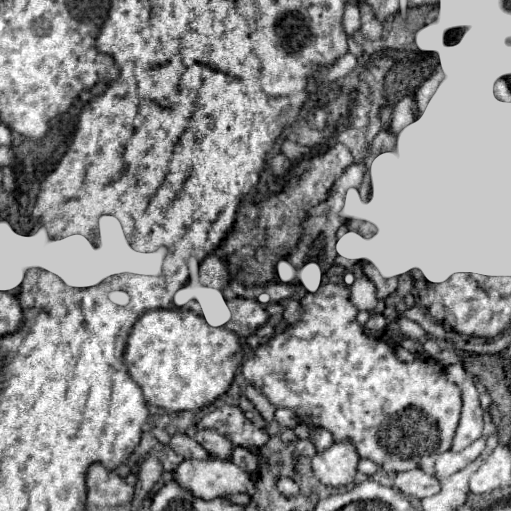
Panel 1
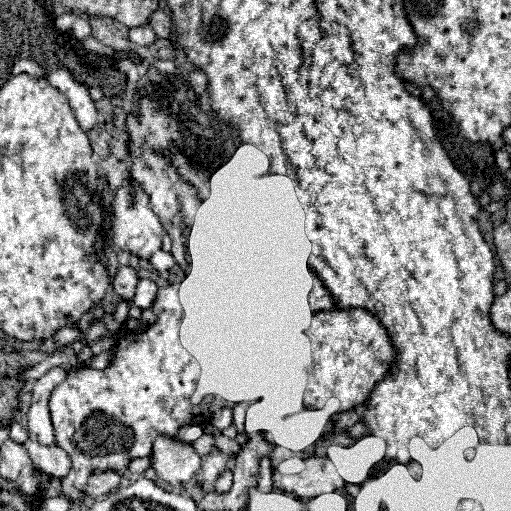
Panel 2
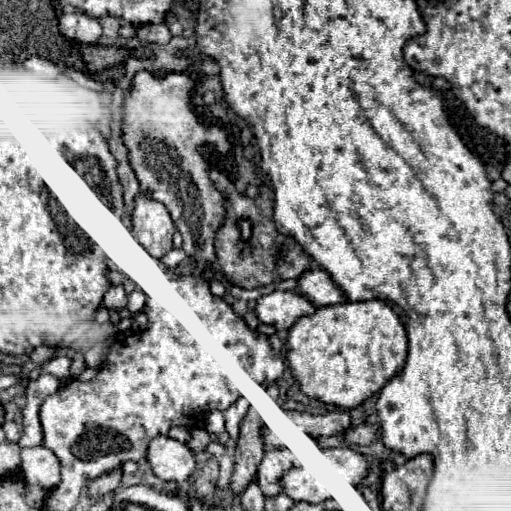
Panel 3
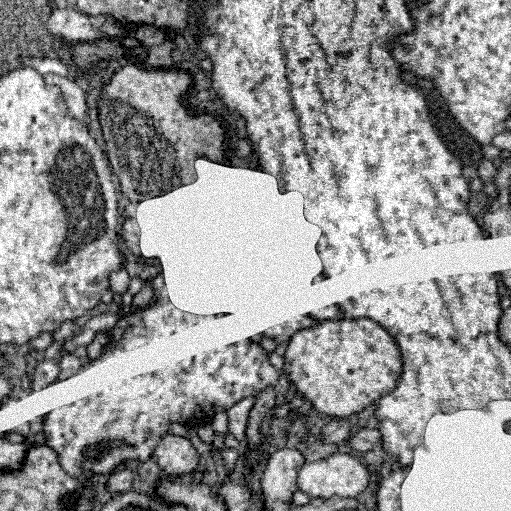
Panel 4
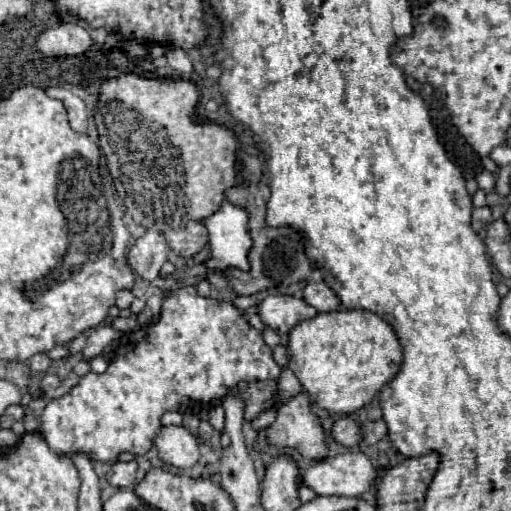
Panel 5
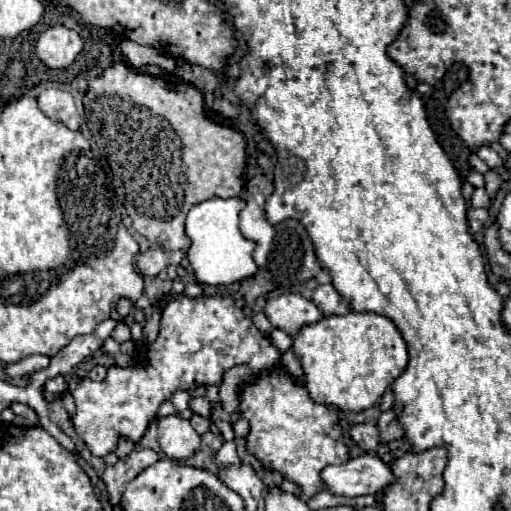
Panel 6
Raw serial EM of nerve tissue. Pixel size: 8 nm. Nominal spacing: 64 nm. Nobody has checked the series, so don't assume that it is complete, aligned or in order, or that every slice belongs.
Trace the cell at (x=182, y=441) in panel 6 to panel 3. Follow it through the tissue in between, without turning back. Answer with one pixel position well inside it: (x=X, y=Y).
(x=174, y=462)

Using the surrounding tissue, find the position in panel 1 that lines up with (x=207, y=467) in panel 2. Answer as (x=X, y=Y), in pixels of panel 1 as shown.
(x=303, y=467)

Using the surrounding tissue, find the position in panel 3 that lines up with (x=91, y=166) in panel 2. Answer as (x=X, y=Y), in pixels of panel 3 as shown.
(x=102, y=158)

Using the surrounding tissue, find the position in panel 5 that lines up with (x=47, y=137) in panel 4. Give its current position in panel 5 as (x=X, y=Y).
(x=50, y=148)

